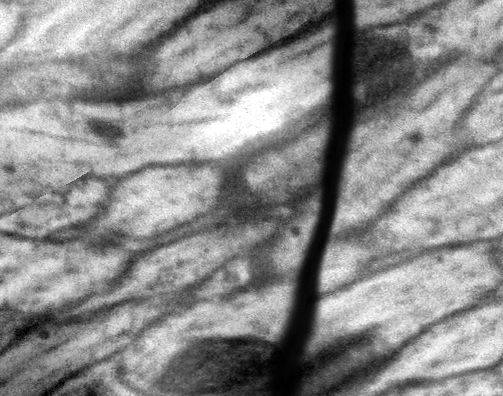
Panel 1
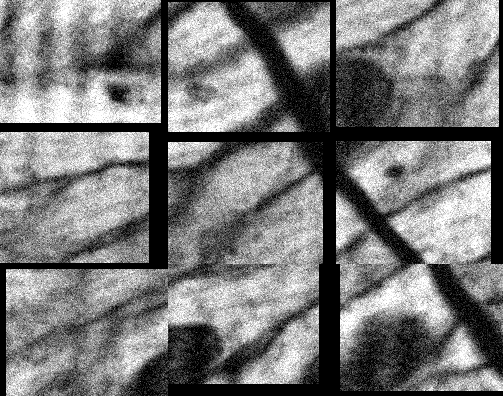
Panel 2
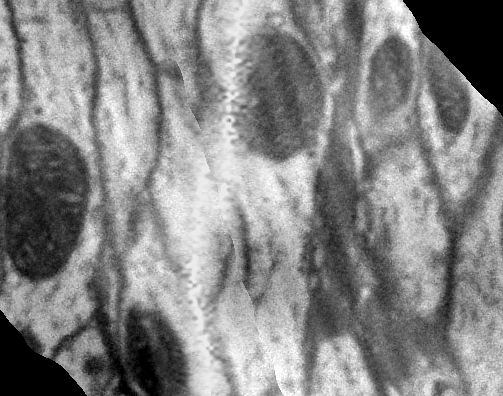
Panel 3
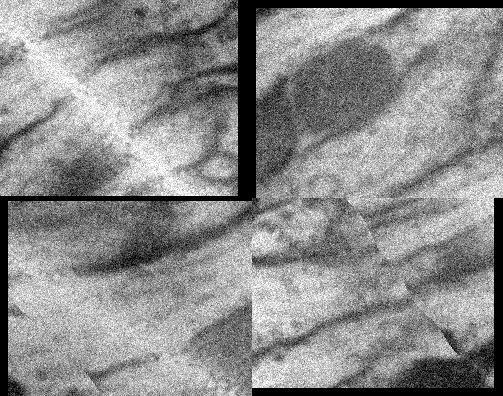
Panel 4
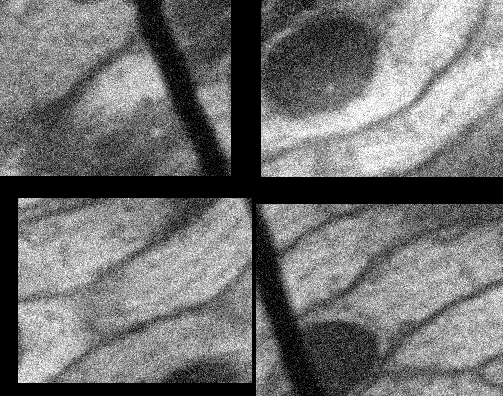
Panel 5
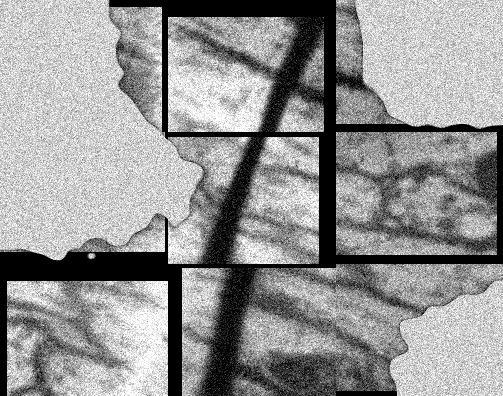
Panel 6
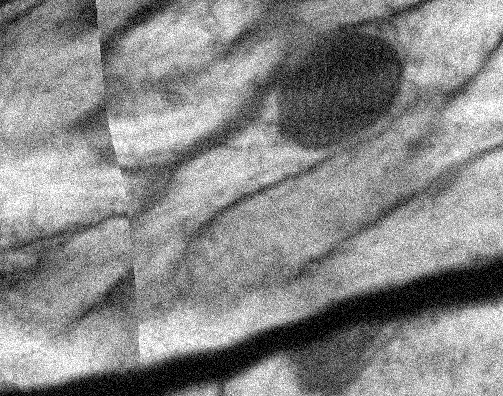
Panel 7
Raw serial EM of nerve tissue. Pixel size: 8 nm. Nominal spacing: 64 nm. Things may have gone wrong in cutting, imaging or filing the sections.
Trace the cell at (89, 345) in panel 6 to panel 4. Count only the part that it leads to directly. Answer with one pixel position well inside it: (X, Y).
(193, 90)

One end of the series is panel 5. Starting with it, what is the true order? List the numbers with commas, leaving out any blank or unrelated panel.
5, 3, 7, 2, 1, 4, 6

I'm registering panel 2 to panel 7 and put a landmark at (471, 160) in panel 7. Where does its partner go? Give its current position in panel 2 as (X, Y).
(461, 181)

